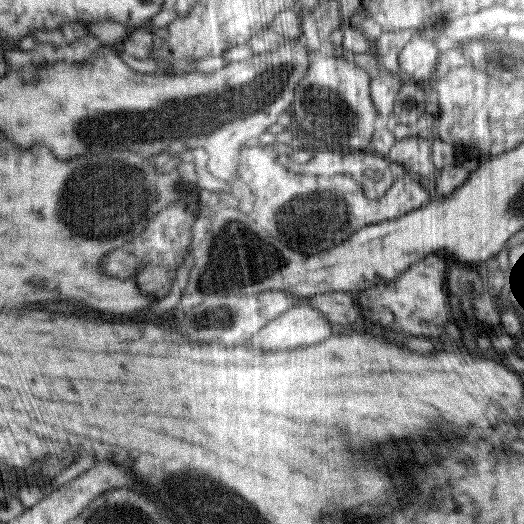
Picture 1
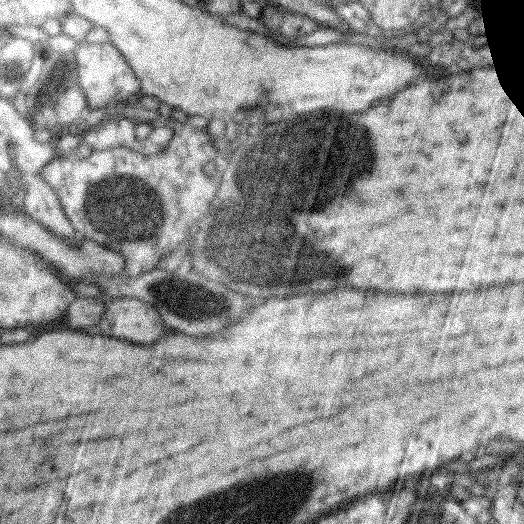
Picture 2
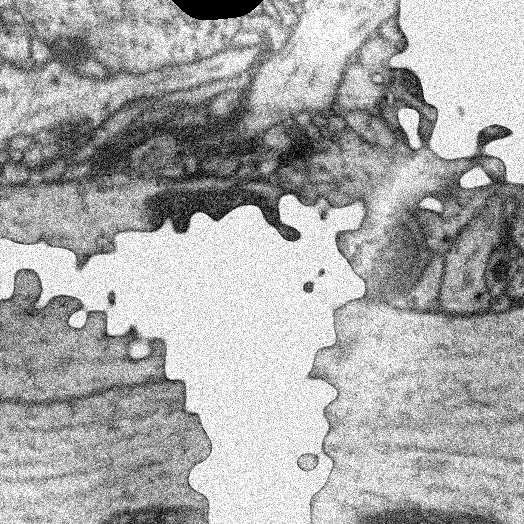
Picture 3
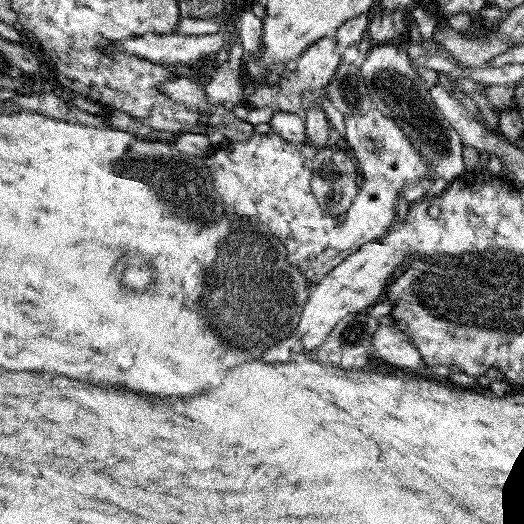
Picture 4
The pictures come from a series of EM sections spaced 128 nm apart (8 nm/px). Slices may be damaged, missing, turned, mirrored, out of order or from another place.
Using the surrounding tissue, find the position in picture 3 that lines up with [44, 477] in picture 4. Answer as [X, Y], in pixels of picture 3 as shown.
[180, 444]

